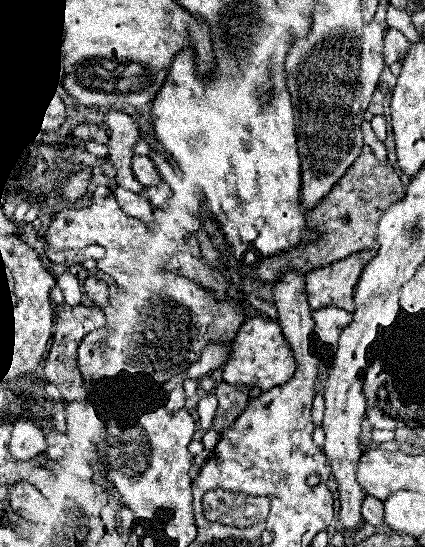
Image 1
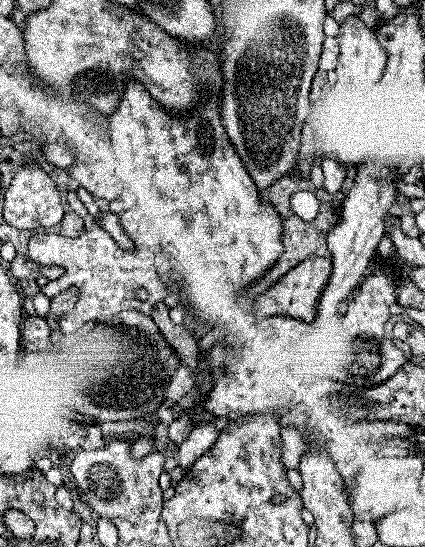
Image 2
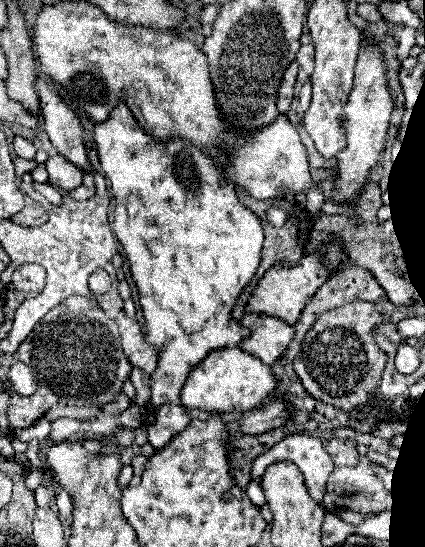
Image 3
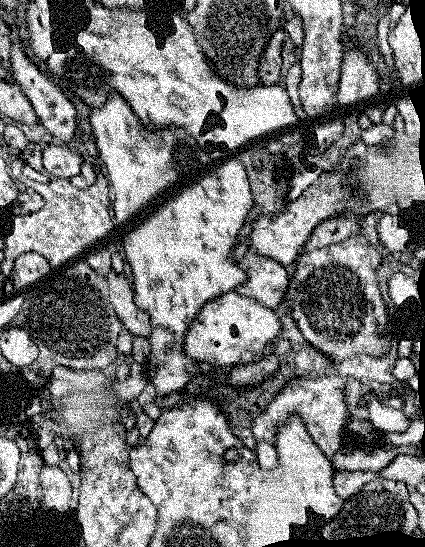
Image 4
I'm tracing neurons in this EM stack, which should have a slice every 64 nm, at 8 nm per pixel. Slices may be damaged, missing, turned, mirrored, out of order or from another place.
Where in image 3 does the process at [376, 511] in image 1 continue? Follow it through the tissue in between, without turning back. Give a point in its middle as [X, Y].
[334, 533]

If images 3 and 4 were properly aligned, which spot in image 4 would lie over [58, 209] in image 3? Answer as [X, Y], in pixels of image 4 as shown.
[56, 195]

